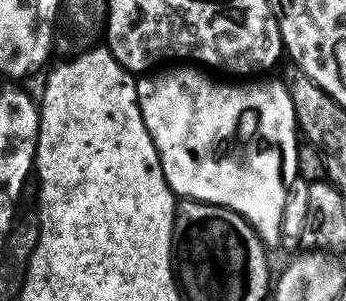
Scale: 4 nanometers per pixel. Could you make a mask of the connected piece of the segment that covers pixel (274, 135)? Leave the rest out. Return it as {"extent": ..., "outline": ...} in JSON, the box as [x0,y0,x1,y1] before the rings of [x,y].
{"extent":[138,66,300,250],"outline":[[[190,66],[187,67],[187,72],[166,72],[170,70],[162,70],[157,74],[146,74],[138,80],[138,101],[140,102],[140,110],[142,111],[142,117],[144,118],[144,122],[148,126],[148,134],[152,138],[152,142],[156,146],[156,150],[160,154],[160,162],[164,166],[164,178],[168,178],[168,186],[170,189],[174,191],[175,196],[179,198],[185,198],[188,200],[199,200],[202,204],[215,204],[216,206],[220,206],[221,208],[230,208],[236,214],[240,214],[244,217],[244,219],[249,222],[254,228],[254,233],[258,235],[262,239],[262,243],[266,245],[267,249],[274,250],[274,247],[277,246],[278,243],[283,243],[284,237],[282,235],[282,227],[284,226],[284,222],[286,221],[286,217],[288,215],[288,199],[286,200],[286,176],[282,173],[282,164],[290,164],[290,166],[297,165],[298,162],[298,145],[300,143],[300,129],[298,127],[298,119],[296,118],[296,110],[294,109],[294,103],[292,102],[292,98],[290,97],[290,93],[288,91],[287,85],[282,84],[258,84],[262,82],[226,82],[230,84],[221,84],[218,80],[209,80],[206,75],[203,74],[197,67]]]}

